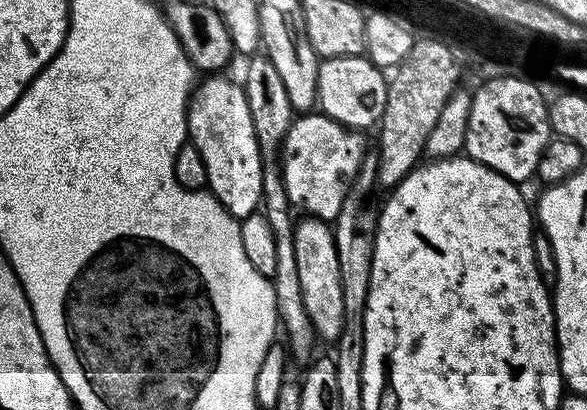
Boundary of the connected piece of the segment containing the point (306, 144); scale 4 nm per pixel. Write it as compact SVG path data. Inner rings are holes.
M316 110L297 115L289 126L279 153L280 174L291 207L301 208L304 214L318 220L335 221L356 177L360 159L364 157L364 136L363 131L347 128Z

